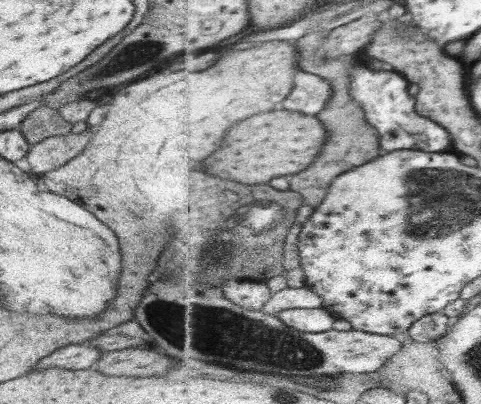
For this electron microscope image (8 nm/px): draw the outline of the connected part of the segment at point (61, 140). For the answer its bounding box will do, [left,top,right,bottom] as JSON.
[26,127,95,177]

